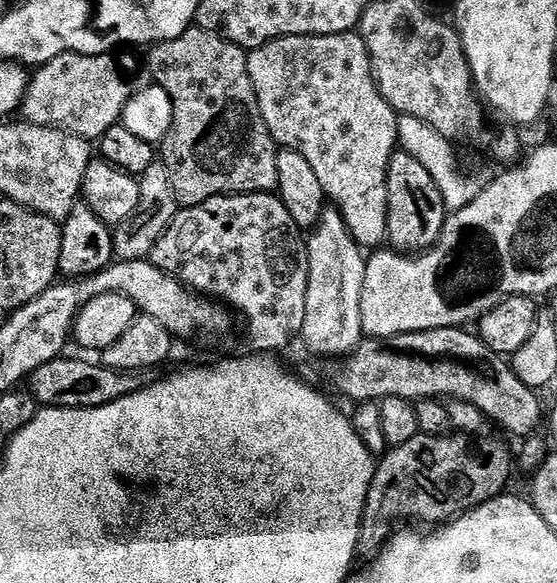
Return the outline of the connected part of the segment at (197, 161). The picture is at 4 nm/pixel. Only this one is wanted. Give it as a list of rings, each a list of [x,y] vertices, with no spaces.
[[[192,28],[168,42],[154,43],[147,52],[150,81],[165,88],[173,104],[171,127],[161,143],[161,161],[169,172],[176,199],[184,207],[189,207],[228,194],[269,194],[278,191],[277,143],[261,116],[253,80],[249,80],[248,51],[218,38],[208,30]]]

